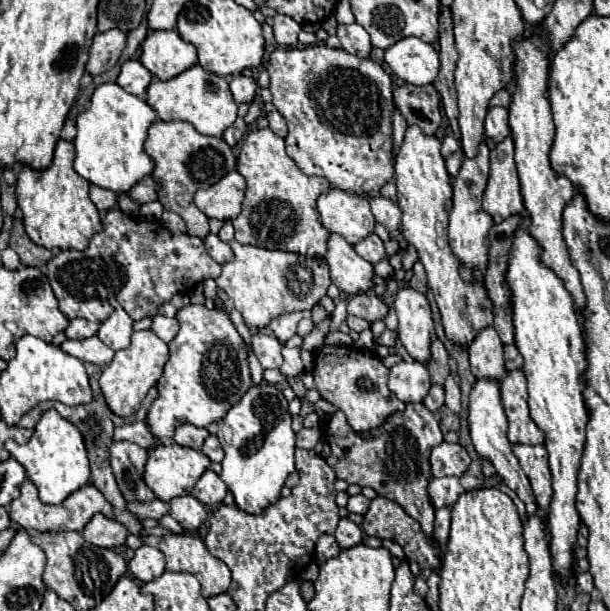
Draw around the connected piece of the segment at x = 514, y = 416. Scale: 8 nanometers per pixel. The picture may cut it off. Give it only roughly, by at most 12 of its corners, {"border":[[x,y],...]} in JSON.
{"border":[[521,370],[501,380],[511,444],[543,444]]}

